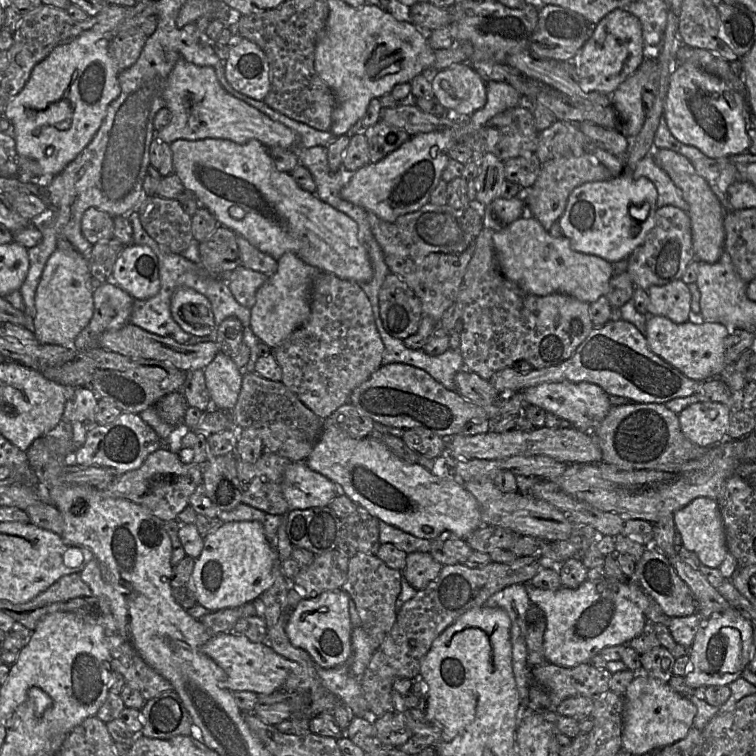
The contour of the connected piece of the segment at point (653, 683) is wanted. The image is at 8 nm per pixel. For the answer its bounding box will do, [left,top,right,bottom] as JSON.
[622,672,697,755]

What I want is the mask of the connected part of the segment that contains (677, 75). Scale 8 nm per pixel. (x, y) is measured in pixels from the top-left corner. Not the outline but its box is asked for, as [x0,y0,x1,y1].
[663,63,752,158]

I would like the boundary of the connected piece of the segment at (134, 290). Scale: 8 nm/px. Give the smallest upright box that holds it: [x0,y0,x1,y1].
[111,246,161,299]

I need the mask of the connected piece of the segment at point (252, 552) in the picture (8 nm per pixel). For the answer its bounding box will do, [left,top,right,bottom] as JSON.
[192,521,276,612]

